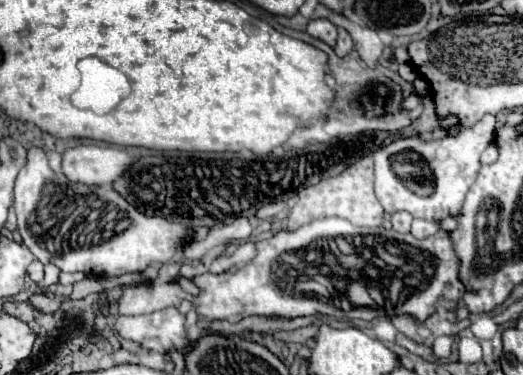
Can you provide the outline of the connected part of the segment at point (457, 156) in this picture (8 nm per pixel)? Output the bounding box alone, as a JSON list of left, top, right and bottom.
[372,116,496,222]

